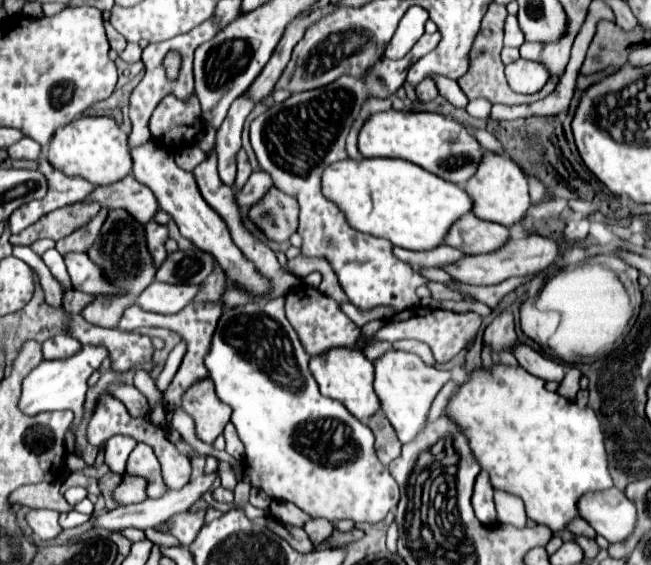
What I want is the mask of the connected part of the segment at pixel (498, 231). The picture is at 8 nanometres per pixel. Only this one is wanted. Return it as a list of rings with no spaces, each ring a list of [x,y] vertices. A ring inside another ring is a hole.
[[[472,213],[460,219],[460,223],[452,225],[446,243],[450,247],[464,251],[466,255],[482,255],[502,249],[508,243],[508,239],[510,239],[508,227],[492,221],[482,221]]]

